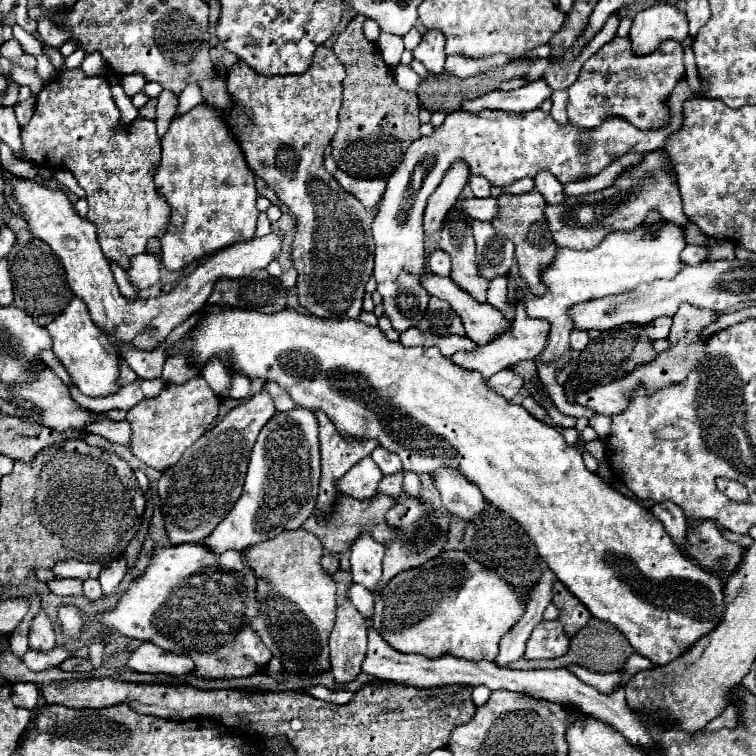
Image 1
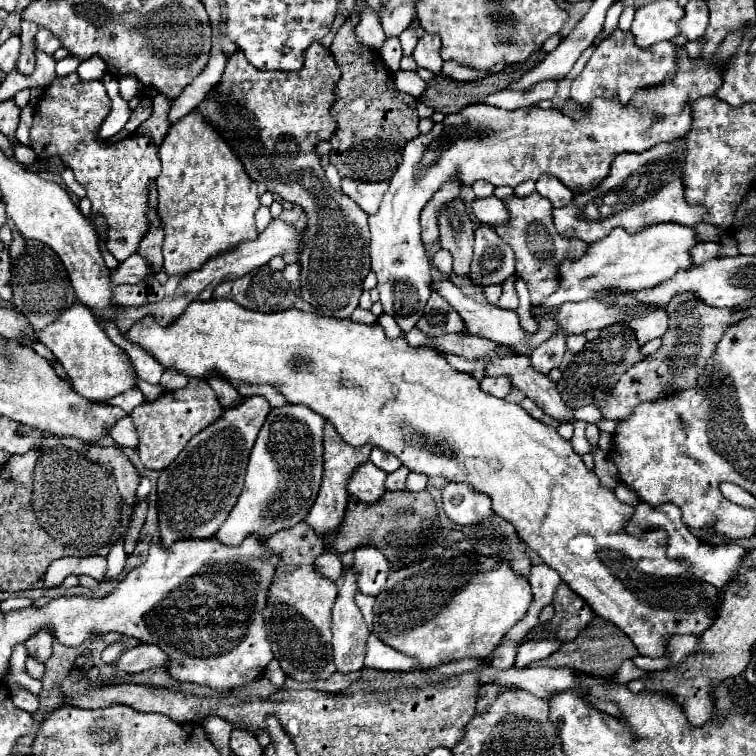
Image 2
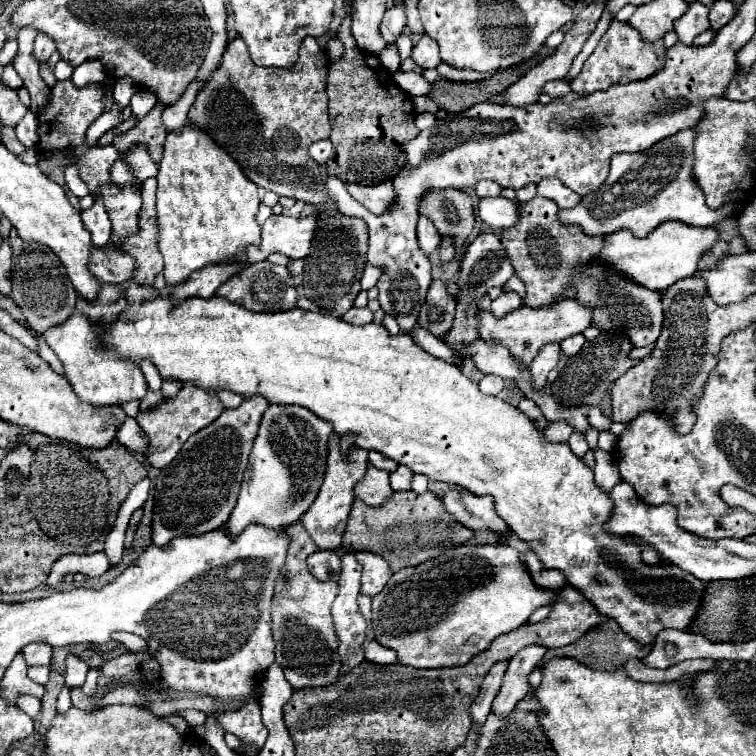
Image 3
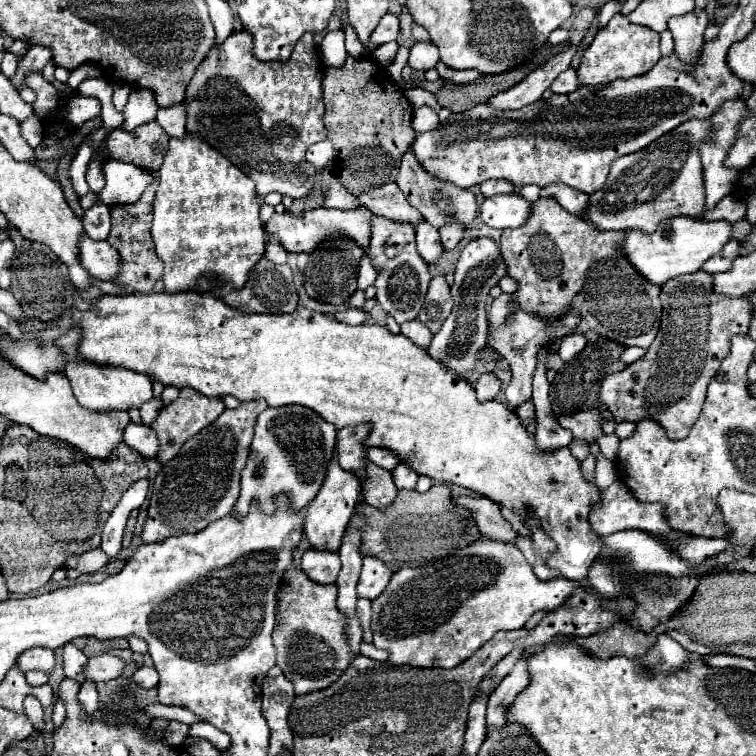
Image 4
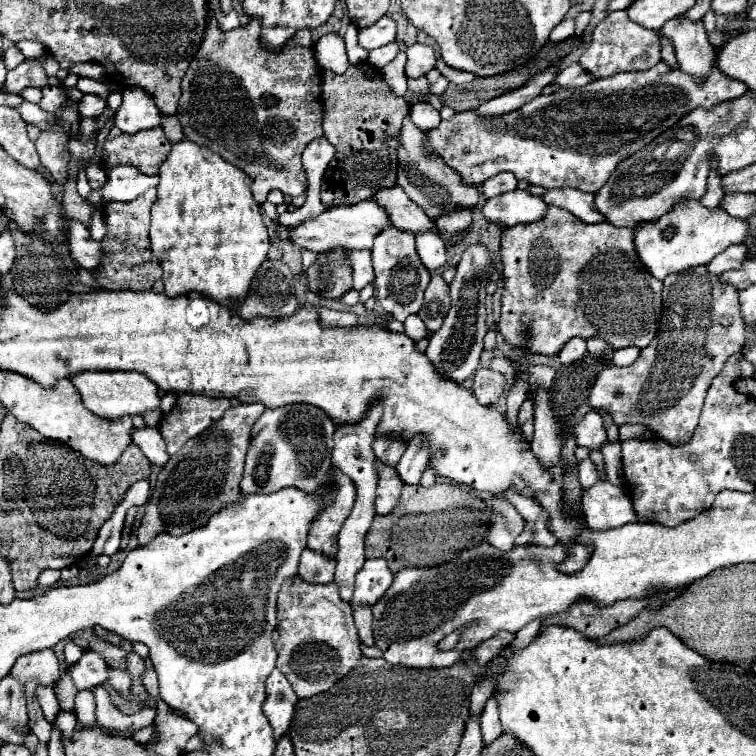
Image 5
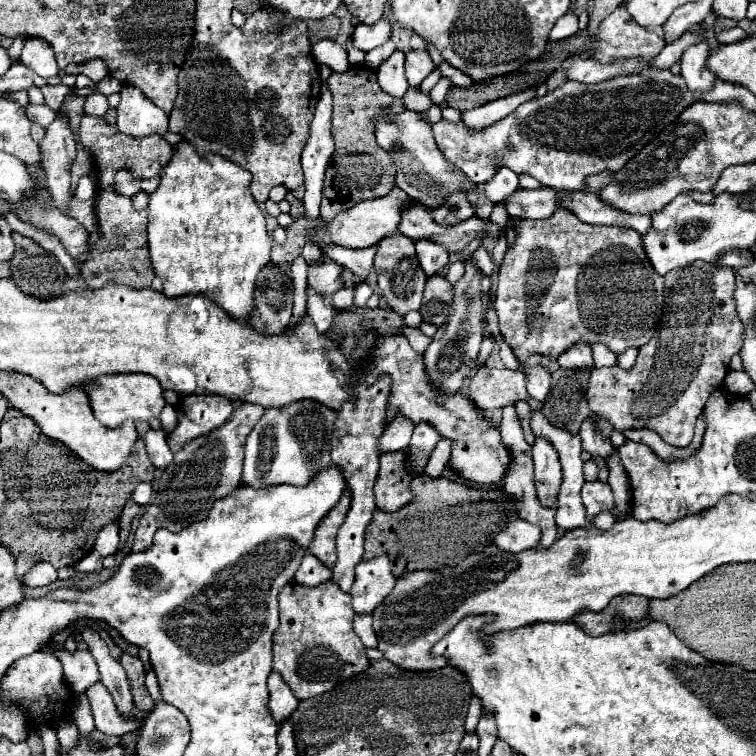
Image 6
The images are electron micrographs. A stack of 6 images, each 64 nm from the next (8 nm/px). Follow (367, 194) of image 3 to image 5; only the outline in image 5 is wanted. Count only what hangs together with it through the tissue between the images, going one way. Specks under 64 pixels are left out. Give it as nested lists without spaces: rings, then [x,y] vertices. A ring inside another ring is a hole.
[[[398,186],[388,188],[384,192],[376,192],[374,198],[380,200],[380,204],[388,206],[388,214],[392,216],[392,224],[398,230],[412,232],[414,236],[426,234],[426,232],[438,232],[436,224],[424,214],[424,210],[418,204],[414,204],[406,196],[406,192],[402,192]]]

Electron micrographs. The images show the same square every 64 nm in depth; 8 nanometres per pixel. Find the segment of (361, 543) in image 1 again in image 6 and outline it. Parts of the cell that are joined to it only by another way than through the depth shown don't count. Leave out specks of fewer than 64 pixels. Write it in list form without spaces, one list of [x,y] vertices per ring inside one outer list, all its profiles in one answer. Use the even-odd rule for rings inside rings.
[[[388,556],[362,560],[356,566],[356,580],[350,590],[356,614],[372,614],[392,592],[392,572]]]

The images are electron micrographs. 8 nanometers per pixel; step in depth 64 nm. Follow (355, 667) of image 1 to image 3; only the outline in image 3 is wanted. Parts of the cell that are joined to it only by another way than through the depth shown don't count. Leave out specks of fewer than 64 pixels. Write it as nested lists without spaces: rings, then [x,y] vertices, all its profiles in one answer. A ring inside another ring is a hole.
[[[354,550],[342,552],[342,572],[338,578],[340,592],[332,604],[336,634],[340,638],[340,656],[344,666],[352,668],[364,660],[362,644],[366,640],[366,622],[360,616],[356,598],[360,594],[360,562]]]

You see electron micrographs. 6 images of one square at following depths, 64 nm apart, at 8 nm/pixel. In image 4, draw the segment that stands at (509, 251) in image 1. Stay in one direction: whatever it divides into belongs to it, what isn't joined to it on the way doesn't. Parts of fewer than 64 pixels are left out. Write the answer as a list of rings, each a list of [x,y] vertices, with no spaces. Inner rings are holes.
[[[476,238],[468,242],[468,246],[462,250],[456,272],[454,272],[454,284],[450,286],[454,308],[442,328],[434,334],[428,356],[444,364],[446,368],[452,368],[458,376],[464,376],[470,372],[476,362],[480,360],[480,354],[486,346],[486,332],[488,332],[488,316],[486,316],[486,296],[492,286],[496,286],[498,276],[506,274],[504,258],[500,256],[498,246],[492,242],[492,238]]]

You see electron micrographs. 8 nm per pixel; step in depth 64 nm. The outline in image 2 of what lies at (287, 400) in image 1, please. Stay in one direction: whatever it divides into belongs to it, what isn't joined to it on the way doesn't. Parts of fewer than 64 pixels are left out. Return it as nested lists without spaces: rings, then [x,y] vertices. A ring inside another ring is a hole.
[[[250,388],[250,394],[264,396],[270,402],[270,406],[284,406],[286,404],[286,400],[276,390],[272,390],[272,388]]]

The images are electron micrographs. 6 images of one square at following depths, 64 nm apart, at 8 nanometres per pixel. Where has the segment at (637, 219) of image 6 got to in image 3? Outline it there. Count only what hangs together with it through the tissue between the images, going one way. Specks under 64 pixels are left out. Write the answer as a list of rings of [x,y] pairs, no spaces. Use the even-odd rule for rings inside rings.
[[[552,178],[552,180],[542,180],[538,184],[538,196],[550,198],[558,204],[558,208],[574,208],[580,204],[582,196],[572,192],[568,186],[564,186],[560,180]]]

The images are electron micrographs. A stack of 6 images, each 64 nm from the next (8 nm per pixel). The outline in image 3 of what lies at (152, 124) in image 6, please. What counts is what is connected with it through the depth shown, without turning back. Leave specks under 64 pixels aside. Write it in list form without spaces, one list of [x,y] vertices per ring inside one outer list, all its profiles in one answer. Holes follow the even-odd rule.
[[[138,90],[132,100],[130,100],[130,108],[132,108],[132,118],[136,122],[140,122],[152,108],[156,106],[156,96],[148,90]]]

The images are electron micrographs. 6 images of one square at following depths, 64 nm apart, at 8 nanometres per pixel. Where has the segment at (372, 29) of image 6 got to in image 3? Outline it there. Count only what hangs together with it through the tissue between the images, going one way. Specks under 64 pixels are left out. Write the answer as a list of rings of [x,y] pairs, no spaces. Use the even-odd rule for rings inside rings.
[[[394,6],[394,8],[386,10],[386,14],[384,14],[382,24],[380,24],[380,34],[388,44],[392,44],[398,40],[404,26],[406,26],[404,6]]]

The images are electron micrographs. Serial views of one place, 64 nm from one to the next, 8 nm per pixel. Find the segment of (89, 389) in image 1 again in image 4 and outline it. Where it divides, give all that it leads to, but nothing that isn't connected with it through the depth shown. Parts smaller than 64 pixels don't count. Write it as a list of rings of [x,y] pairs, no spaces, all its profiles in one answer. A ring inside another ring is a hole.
[[[74,328],[68,334],[56,342],[66,354],[68,354],[68,364],[66,364],[66,378],[72,384],[74,396],[78,402],[94,412],[110,412],[110,410],[130,410],[130,408],[140,408],[142,404],[150,402],[154,398],[152,394],[152,380],[148,376],[140,376],[140,372],[128,372],[126,368],[104,368],[100,364],[84,364],[84,360],[76,358],[76,348],[80,342],[80,330]]]

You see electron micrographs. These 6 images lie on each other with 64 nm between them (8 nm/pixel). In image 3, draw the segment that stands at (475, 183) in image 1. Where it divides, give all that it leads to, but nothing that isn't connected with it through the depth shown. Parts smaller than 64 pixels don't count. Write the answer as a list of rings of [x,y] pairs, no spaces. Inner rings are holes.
[[[480,182],[476,184],[476,194],[480,198],[488,198],[488,196],[500,196],[502,194],[502,186],[496,184],[496,182]]]

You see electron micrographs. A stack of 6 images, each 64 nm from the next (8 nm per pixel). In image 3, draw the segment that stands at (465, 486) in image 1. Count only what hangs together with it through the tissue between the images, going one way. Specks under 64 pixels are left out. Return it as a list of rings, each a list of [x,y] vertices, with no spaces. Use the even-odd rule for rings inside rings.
[[[450,490],[444,494],[446,510],[472,530],[490,530],[500,536],[510,536],[508,524],[496,514],[492,496],[476,496],[472,492]]]

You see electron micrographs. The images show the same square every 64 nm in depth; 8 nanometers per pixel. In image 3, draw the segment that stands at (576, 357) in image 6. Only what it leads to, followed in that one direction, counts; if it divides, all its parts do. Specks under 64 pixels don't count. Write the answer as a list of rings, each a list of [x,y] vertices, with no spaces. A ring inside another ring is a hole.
[[[576,334],[576,336],[570,336],[570,338],[564,338],[560,342],[560,348],[562,348],[562,354],[564,356],[574,356],[582,346],[584,346],[586,338],[582,334]]]

